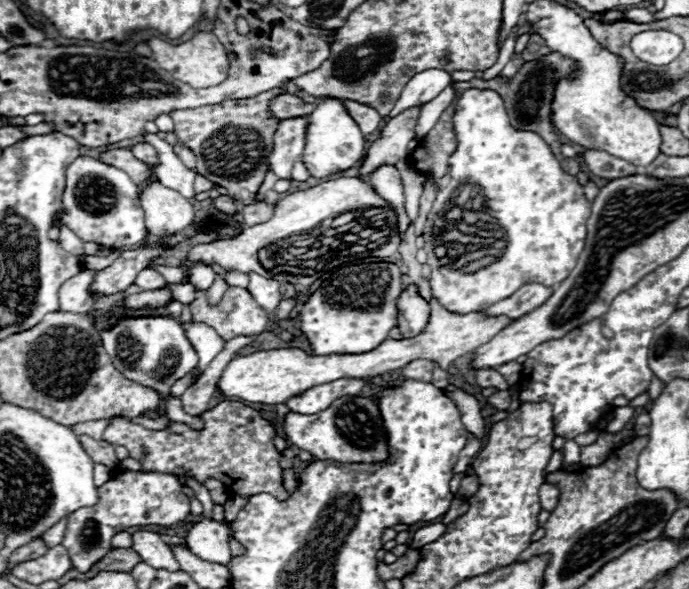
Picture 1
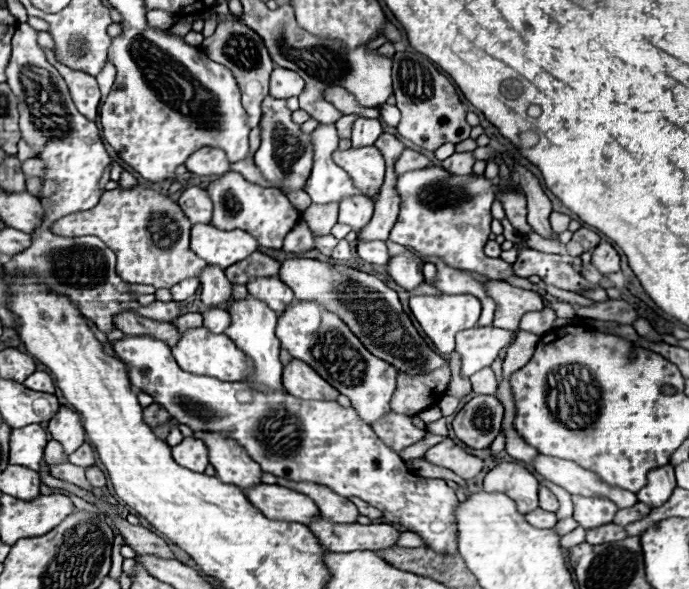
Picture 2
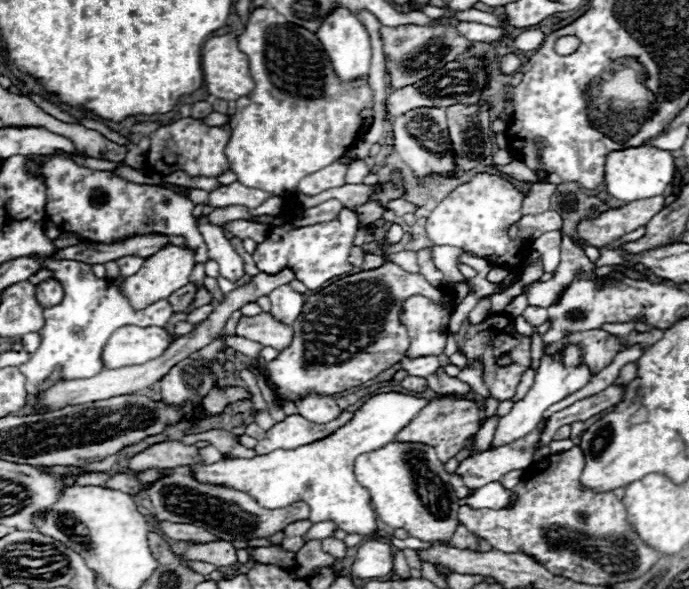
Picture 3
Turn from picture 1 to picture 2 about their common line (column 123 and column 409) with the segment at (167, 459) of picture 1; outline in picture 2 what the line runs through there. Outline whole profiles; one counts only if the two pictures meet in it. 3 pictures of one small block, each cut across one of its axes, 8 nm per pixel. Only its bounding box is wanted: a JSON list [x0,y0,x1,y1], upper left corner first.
[372,412,426,452]

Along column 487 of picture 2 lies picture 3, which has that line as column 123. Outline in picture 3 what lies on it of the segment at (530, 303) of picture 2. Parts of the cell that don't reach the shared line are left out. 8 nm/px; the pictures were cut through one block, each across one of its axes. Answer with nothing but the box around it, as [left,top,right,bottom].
[122,244,194,310]

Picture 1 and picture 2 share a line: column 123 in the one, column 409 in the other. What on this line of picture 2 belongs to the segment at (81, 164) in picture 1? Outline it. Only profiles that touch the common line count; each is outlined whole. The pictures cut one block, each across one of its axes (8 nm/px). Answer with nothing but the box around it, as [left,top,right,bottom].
[390,166,514,280]

